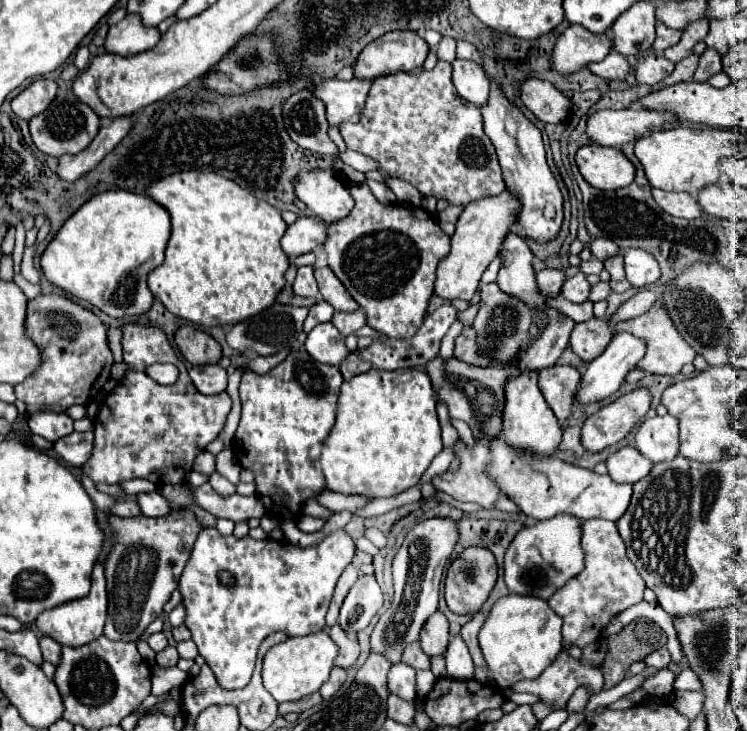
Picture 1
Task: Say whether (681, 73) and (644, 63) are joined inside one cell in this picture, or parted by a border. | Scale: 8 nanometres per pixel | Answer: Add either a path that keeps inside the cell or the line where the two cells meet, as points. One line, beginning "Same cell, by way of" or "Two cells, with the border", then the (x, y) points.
Two cells, with the border (651, 86), (659, 84), (661, 81), (667, 78), (675, 70), (676, 63)

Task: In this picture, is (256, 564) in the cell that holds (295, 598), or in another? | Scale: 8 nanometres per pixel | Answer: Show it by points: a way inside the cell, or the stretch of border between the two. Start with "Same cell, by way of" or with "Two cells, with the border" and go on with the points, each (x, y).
Same cell, by way of (294, 597), (282, 596)

